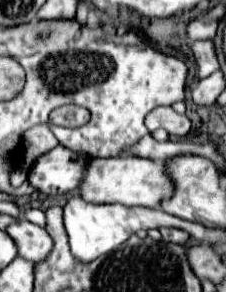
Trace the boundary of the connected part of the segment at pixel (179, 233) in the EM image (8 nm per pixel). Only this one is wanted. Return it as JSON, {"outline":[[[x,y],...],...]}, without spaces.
{"outline":[[[161,226],[161,228],[159,228],[159,232],[161,232],[161,236],[163,236],[163,240],[165,240],[165,242],[183,244],[183,242],[189,238],[189,234],[187,234],[185,230],[179,230],[179,228],[167,228],[167,226]]]}

